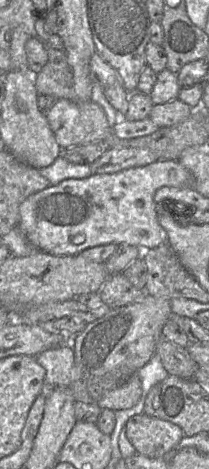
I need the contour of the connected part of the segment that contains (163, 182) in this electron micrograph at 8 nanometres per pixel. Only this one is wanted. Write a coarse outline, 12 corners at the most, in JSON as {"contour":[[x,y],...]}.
{"contour":[[178,160],[66,179],[28,196],[36,250],[167,242],[155,192],[192,187]]}

